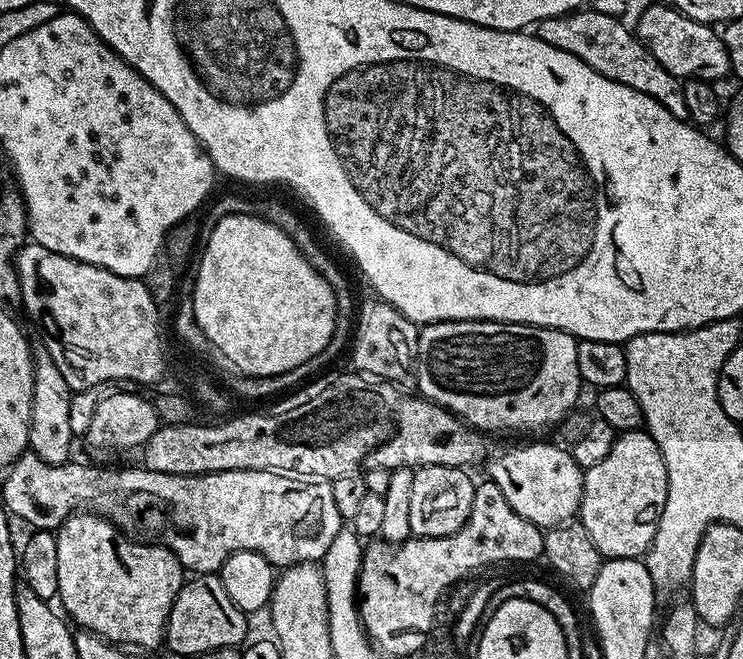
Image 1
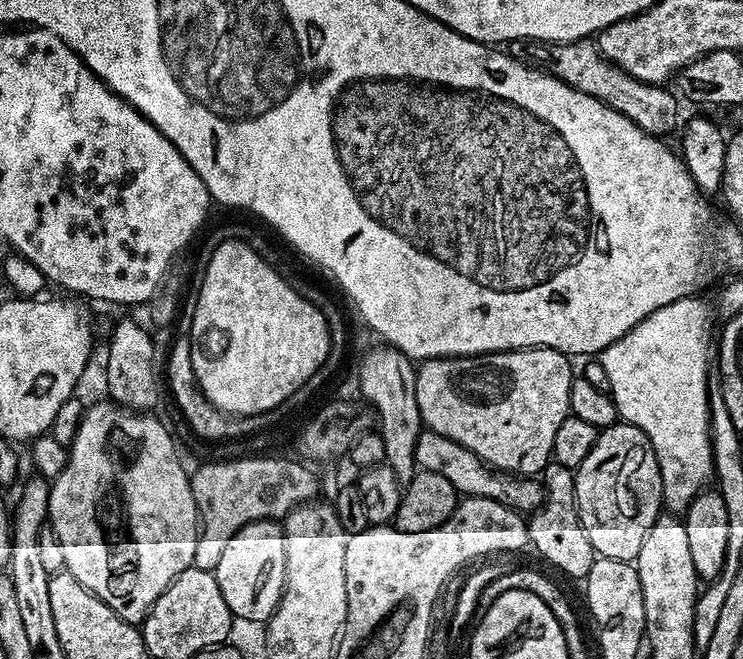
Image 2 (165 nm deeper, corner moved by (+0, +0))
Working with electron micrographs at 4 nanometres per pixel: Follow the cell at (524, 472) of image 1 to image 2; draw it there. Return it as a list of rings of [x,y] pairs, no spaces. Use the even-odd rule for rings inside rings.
[[[431,430],[420,433],[416,443],[416,462],[425,472],[442,474],[442,478],[446,478],[446,482],[450,482],[450,486],[454,486],[461,497],[489,496],[492,500],[515,508],[521,514],[531,514],[544,503],[544,490],[539,479],[521,478],[495,471],[458,442]]]

